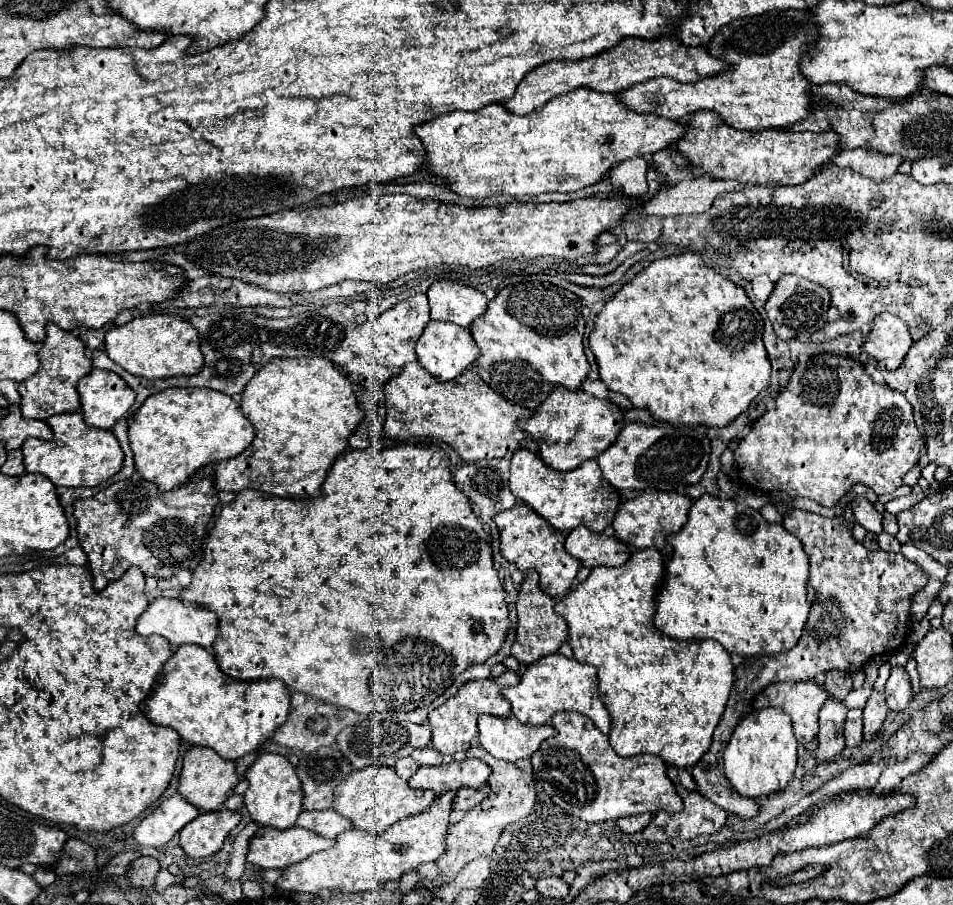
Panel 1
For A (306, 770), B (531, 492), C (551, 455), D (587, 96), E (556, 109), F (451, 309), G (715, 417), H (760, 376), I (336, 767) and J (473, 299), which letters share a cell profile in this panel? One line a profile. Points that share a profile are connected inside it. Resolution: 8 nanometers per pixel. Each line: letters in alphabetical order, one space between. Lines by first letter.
A I
B
C
D E
F J
G H

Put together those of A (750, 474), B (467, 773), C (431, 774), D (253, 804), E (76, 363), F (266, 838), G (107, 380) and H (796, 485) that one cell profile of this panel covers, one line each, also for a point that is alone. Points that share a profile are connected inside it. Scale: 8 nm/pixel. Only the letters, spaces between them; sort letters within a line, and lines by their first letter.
A H
B C
D
E
F
G

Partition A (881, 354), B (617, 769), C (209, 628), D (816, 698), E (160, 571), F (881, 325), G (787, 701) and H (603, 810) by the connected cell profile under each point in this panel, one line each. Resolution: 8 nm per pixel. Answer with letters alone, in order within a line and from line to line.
A F
B H
C
D G
E

